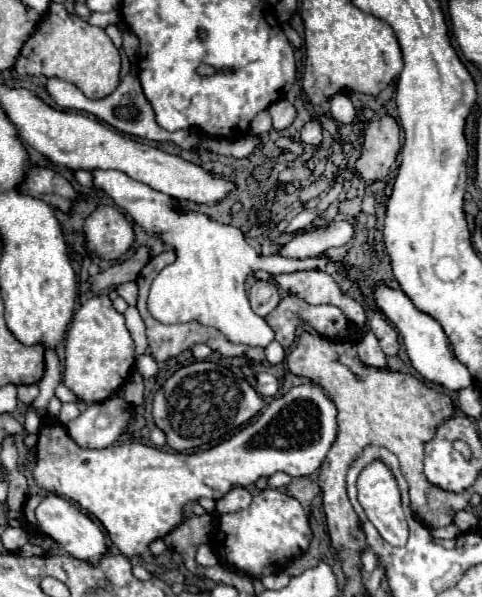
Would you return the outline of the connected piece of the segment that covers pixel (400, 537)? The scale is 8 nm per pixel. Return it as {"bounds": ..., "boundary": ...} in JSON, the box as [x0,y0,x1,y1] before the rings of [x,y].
{"bounds":[356,458,408,546],"boundary":[[[378,458],[372,460],[368,466],[362,468],[356,488],[358,488],[358,502],[362,504],[368,520],[376,526],[380,536],[392,546],[404,546],[408,540],[408,524],[406,524],[406,516],[400,504],[400,490],[390,466]]]}

